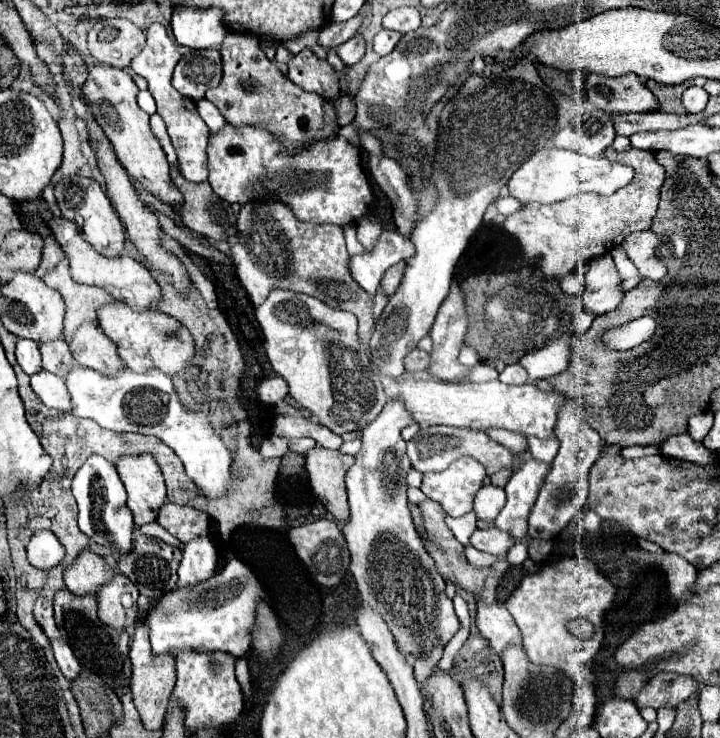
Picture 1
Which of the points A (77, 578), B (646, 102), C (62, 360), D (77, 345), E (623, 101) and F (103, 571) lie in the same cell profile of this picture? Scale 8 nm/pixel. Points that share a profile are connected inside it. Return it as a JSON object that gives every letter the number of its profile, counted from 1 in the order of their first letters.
{"A":1,"B":2,"C":3,"D":4,"E":2,"F":1}

